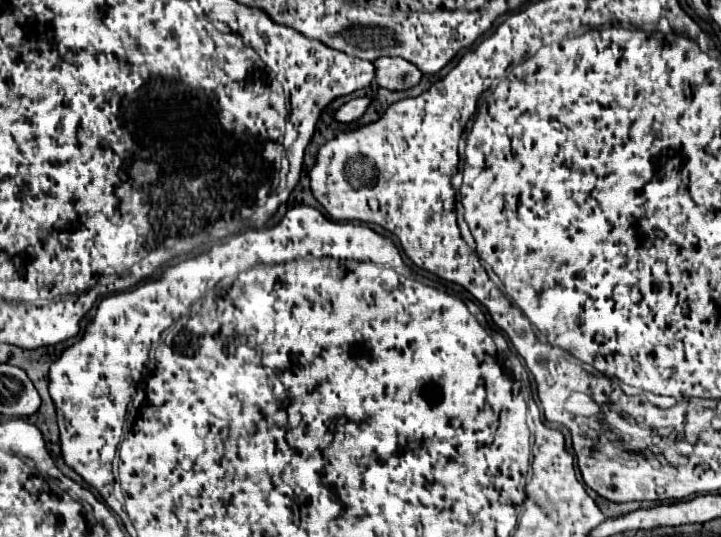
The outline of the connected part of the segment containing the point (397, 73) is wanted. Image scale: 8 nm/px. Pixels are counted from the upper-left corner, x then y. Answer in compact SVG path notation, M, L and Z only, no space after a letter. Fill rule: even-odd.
M377 58L373 62L377 66L377 78L375 84L379 88L387 90L405 90L421 80L421 72L411 62L405 62L401 58Z

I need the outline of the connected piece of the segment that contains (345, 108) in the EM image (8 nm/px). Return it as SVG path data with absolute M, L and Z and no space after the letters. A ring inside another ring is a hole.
M355 98L355 100L343 104L343 106L337 110L337 112L333 114L333 120L341 122L341 124L355 122L355 120L359 120L359 118L365 114L365 110L367 110L369 104L371 104L369 98Z

